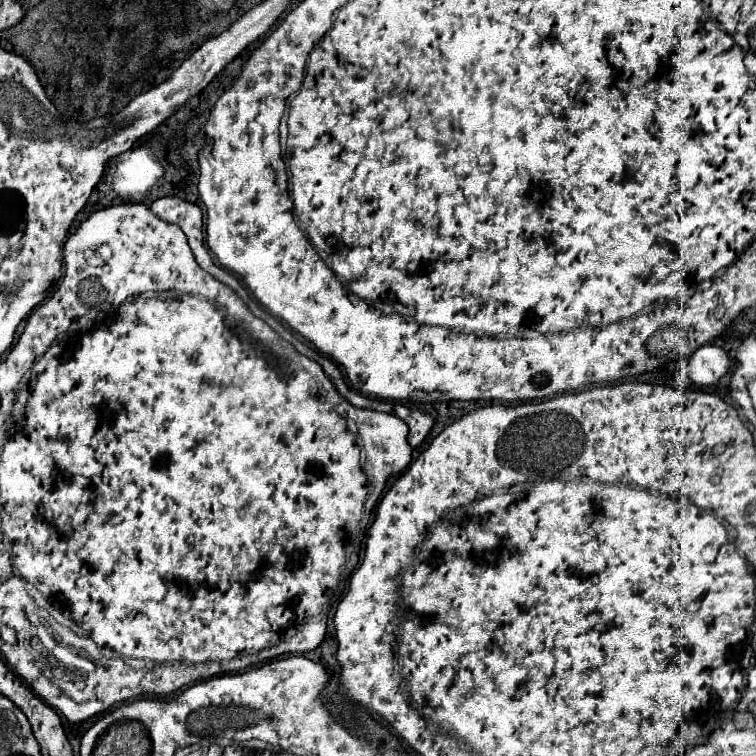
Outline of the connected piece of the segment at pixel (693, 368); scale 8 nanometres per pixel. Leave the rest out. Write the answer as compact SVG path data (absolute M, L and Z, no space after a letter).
M705 345L699 347L689 357L689 379L699 387L717 385L727 373L731 373L735 367L729 353L717 345Z

